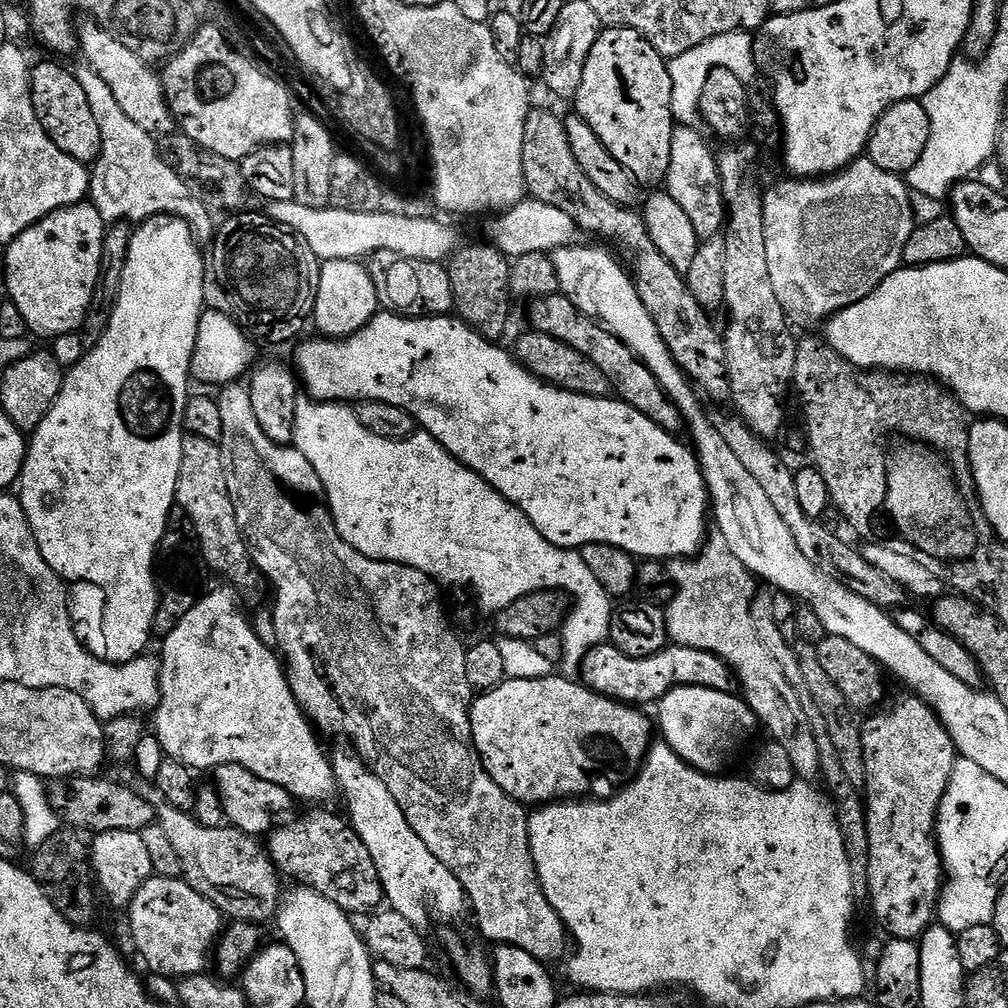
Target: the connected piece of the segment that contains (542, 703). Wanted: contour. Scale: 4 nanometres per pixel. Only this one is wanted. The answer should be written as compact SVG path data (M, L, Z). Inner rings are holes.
M564 674L533 680L505 680L494 690L477 695L472 701L472 741L484 768L512 796L525 806L568 802L589 795L595 780L609 780L624 786L635 777L654 743L654 724L636 706L607 700L585 688L583 683Z

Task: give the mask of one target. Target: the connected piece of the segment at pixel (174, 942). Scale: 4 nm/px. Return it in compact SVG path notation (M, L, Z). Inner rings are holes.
M153 875L152 879L141 886L138 894L134 894L134 898L128 903L126 915L132 940L136 943L141 958L148 963L147 971L158 976L170 976L177 982L186 976L199 976L207 969L204 968L207 964L209 967L210 957L222 935L222 913L183 878L175 880Z

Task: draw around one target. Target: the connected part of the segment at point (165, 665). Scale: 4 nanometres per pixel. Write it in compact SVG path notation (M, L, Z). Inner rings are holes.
M232 586L227 587L216 588L213 592L206 593L205 596L203 593L197 599L194 610L190 610L190 614L186 614L186 618L180 620L178 626L174 626L170 635L163 637L164 653L159 653L158 656L160 661L160 704L154 709L154 717L156 716L154 735L161 743L165 757L169 760L182 762L193 770L201 770L200 768L214 770L219 764L246 766L246 770L250 770L258 778L266 778L266 782L274 782L274 786L282 786L282 790L289 792L297 801L328 800L332 795L335 797L338 789L329 753L327 751L324 753L320 749L320 744L316 741L317 733L308 717L304 715L304 711L300 709L300 703L296 701L296 696L292 693L292 684L288 680L288 674L281 657L269 645L260 641L255 627L250 623L249 617L248 620L244 617L244 612L240 609L239 602L236 601L237 589Z

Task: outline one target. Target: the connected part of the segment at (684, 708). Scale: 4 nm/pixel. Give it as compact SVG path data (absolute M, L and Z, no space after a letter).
M682 686L670 690L658 705L660 711L660 724L658 720L658 732L662 735L663 743L672 747L691 768L699 772L716 774L721 771L724 760L728 760L748 739L752 731L758 728L758 721L752 712L752 707L739 695L730 692L719 692L718 690L706 690L702 686Z

